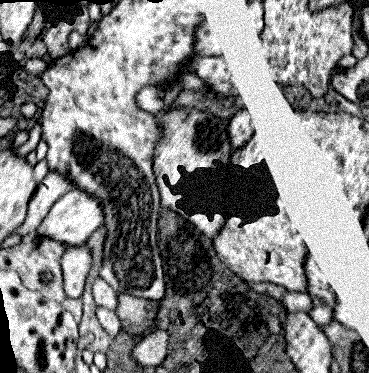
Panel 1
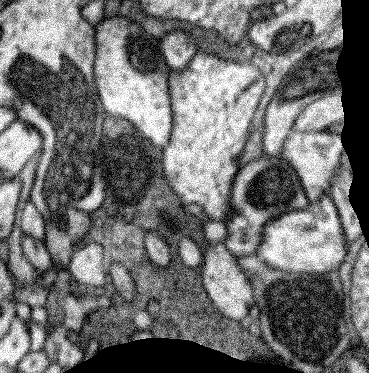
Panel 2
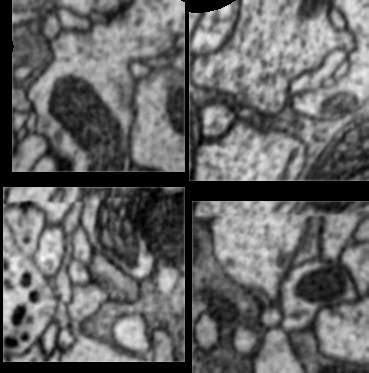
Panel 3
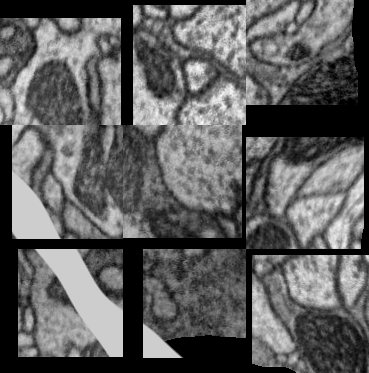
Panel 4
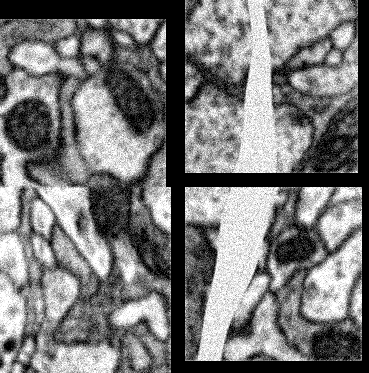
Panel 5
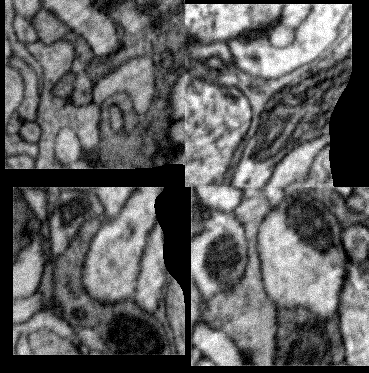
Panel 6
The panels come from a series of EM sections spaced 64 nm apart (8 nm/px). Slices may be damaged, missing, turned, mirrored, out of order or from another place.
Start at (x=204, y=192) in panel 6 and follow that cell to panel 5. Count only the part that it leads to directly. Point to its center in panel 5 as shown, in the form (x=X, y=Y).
(x=37, y=57)

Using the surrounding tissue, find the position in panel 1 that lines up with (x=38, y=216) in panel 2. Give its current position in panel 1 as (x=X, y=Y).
(x=103, y=283)

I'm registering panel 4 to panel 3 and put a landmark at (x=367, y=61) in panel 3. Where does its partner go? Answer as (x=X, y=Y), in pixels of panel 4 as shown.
(x=327, y=9)

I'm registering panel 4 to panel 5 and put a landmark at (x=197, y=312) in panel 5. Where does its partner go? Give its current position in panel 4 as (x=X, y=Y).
(x=214, y=272)

